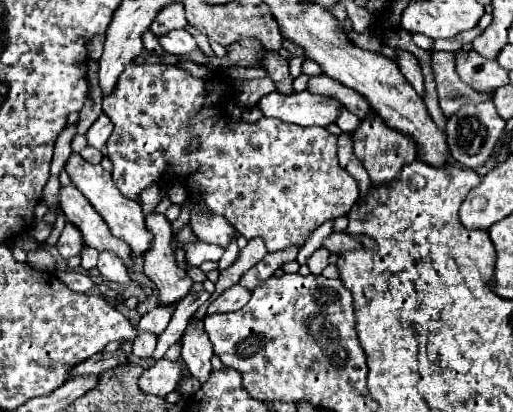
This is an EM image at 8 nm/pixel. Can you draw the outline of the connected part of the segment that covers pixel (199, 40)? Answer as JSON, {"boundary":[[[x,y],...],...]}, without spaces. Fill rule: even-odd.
{"boundary":[[[188,24],[185,29],[194,36],[198,47],[203,51],[203,53],[205,53],[205,55],[207,55],[207,57],[212,57],[214,55],[206,35],[198,32],[190,24]]]}

